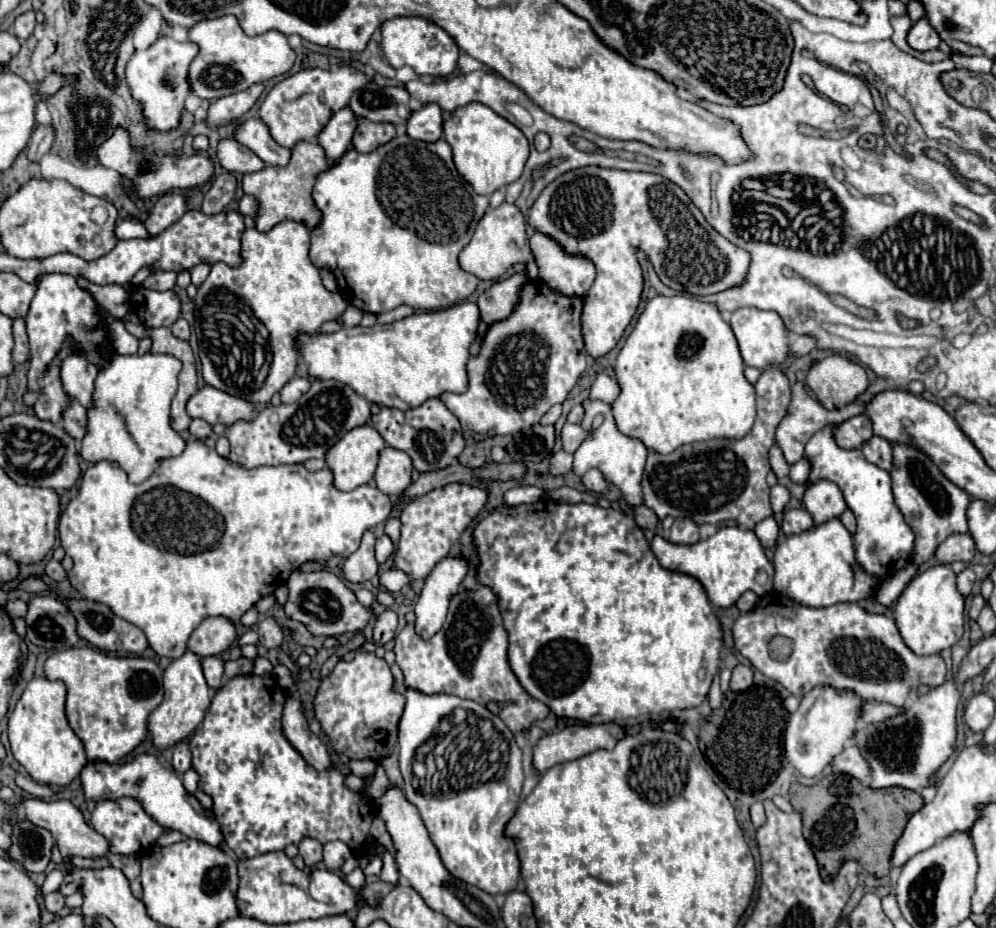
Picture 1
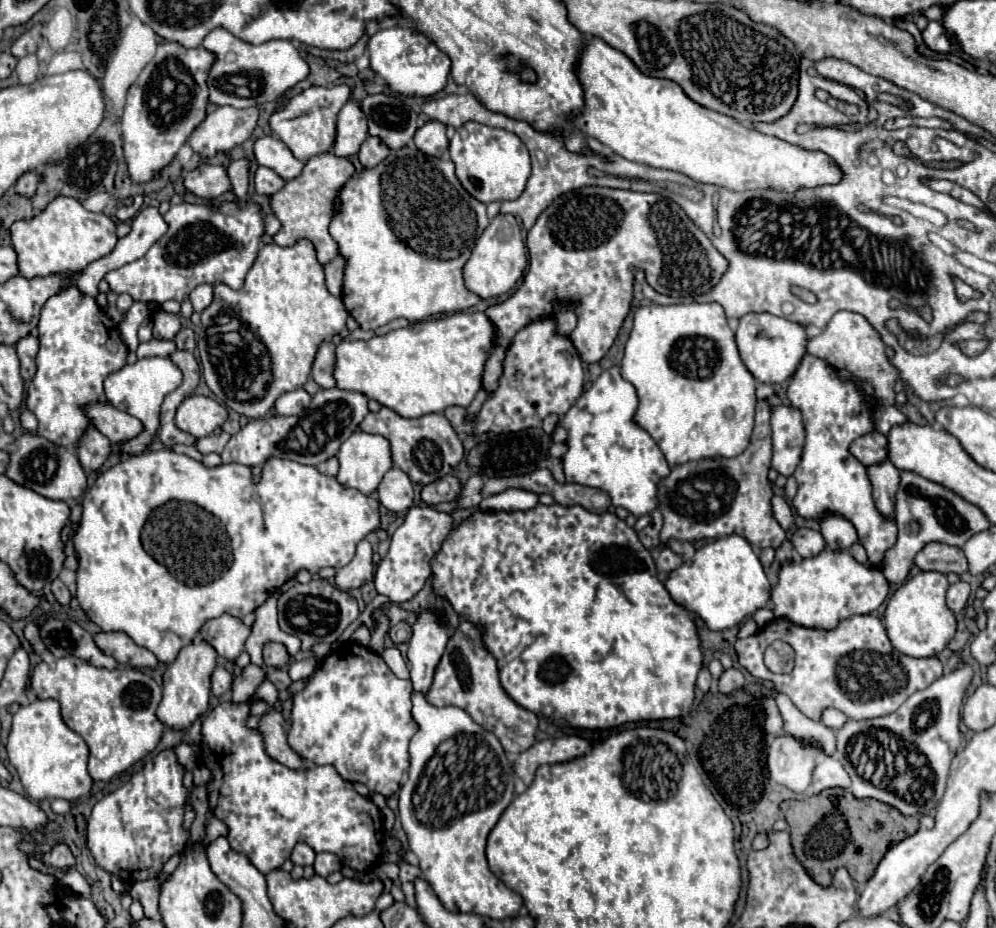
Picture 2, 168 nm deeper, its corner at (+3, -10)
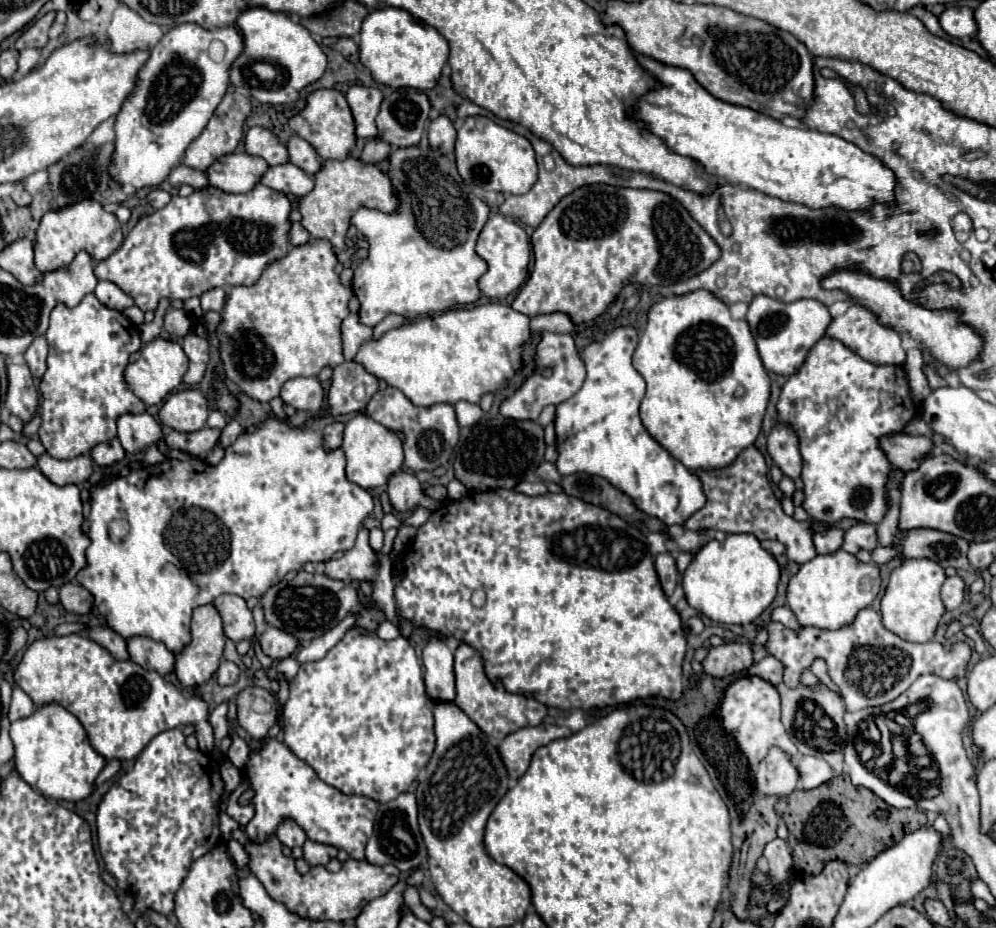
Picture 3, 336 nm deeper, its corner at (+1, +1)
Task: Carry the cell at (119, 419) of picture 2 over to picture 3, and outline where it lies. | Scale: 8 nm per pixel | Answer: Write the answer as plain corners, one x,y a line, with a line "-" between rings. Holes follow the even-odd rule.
124,415
118,421
118,439
124,445
126,453
136,455
150,445
158,445
164,441
164,433
160,423
148,415

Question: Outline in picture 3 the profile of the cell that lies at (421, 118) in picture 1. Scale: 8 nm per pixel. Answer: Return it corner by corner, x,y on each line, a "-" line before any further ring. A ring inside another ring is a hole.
440,115
438,119
434,119
428,127
428,139
430,139
430,147
438,149
444,155
454,153
454,141
456,141
456,129
452,125
452,121
444,115

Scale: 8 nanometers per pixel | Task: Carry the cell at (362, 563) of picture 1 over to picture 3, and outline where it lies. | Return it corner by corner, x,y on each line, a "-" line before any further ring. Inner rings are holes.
360,529
356,545
348,549
340,559
330,559
324,563
324,575
330,579
340,579
344,583
352,581
370,581
372,583
372,599
378,603
378,607
384,611
384,615
390,621
396,621
396,601
394,601
394,581
392,581
392,561
390,555
380,555
374,551
368,543
368,529

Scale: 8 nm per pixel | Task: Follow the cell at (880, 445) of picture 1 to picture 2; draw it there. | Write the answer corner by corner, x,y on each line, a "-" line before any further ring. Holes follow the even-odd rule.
882,460
878,464
868,466
868,478
874,488
876,508
890,518
894,516
894,492
898,490
898,476
900,470
894,468
890,460

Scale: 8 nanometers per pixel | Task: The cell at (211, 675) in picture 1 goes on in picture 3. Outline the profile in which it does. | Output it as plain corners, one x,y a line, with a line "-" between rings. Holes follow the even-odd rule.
230,661
220,663
220,667
218,667
218,683
220,685
234,685
238,681
238,675
240,675
240,669
236,663
230,663

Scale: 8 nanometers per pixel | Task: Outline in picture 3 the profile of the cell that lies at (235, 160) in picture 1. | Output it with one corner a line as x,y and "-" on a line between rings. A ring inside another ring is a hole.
292,163
268,169
268,173
262,177
262,183
280,193
288,193
294,197
304,197
314,189
312,175
304,173
300,167

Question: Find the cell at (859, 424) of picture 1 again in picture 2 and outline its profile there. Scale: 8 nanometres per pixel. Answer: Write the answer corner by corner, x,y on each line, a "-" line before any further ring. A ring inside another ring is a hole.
868,432
850,444
852,456
864,466
886,460
886,436
880,432

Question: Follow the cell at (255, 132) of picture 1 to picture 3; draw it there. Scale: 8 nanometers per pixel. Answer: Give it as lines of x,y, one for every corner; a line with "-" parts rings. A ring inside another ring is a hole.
294,135
288,143
288,151
290,151
290,161
300,169
304,169
308,175
316,175
322,169
322,159
306,139

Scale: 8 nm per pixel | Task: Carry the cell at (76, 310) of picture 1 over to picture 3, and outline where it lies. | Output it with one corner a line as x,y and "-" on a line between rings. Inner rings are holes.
88,293
80,305
68,309
58,305
50,315
50,329
46,333
50,355
48,355
48,371
42,377
42,425
40,425
40,441
46,451
56,459
74,459
92,451
98,443
110,441
116,437
116,421
126,413
144,413
146,405
138,399
124,379
124,369
128,365
128,357
142,349
140,329
120,311
102,305
94,293

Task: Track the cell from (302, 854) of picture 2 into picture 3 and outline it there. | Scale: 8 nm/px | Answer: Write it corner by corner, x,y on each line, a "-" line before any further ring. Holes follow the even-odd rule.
284,819
278,829
276,829
278,839
286,845
286,847
302,847
306,841
306,833
292,821
292,819

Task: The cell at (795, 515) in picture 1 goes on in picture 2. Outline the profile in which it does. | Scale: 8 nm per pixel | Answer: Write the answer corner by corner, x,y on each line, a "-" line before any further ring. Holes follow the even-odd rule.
798,528
792,534
792,546
796,548
796,552
806,558
806,556
816,556
826,544
822,540
822,534
818,530
812,528

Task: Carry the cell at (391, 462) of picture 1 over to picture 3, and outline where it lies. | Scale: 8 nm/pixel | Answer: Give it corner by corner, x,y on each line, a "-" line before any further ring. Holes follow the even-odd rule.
398,471
396,475
390,477
388,497
390,497
390,505
400,513
408,513
418,505
434,509
434,501
424,495
420,481
410,471

